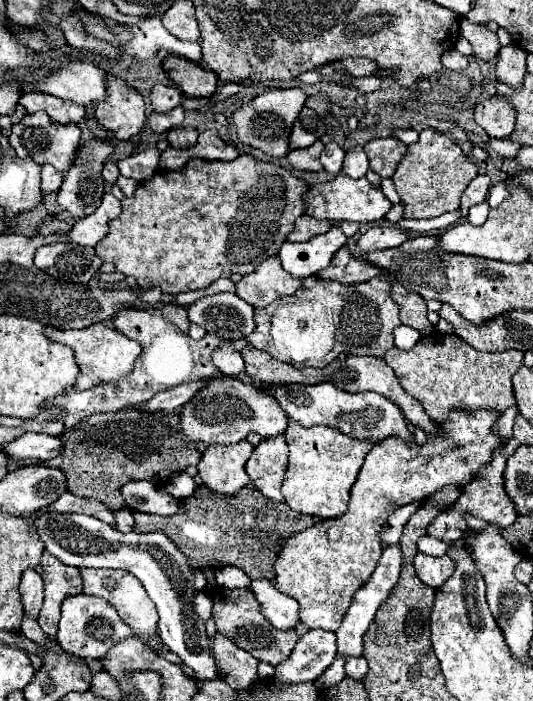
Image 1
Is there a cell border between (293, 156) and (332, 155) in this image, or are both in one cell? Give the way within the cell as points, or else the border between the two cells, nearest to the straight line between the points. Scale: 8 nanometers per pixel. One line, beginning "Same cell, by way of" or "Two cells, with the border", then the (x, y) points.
Two cells, with the border (323, 169), (322, 164), (320, 163), (320, 155), (322, 154), (322, 151), (324, 150), (325, 146)

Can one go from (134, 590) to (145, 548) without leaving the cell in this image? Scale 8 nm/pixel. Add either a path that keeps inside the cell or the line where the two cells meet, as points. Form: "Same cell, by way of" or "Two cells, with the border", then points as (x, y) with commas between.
Two cells, with the border (84, 568), (110, 568), (129, 571), (132, 575), (135, 575), (142, 582), (150, 599), (156, 606), (157, 614), (159, 615), (158, 629), (160, 639)

